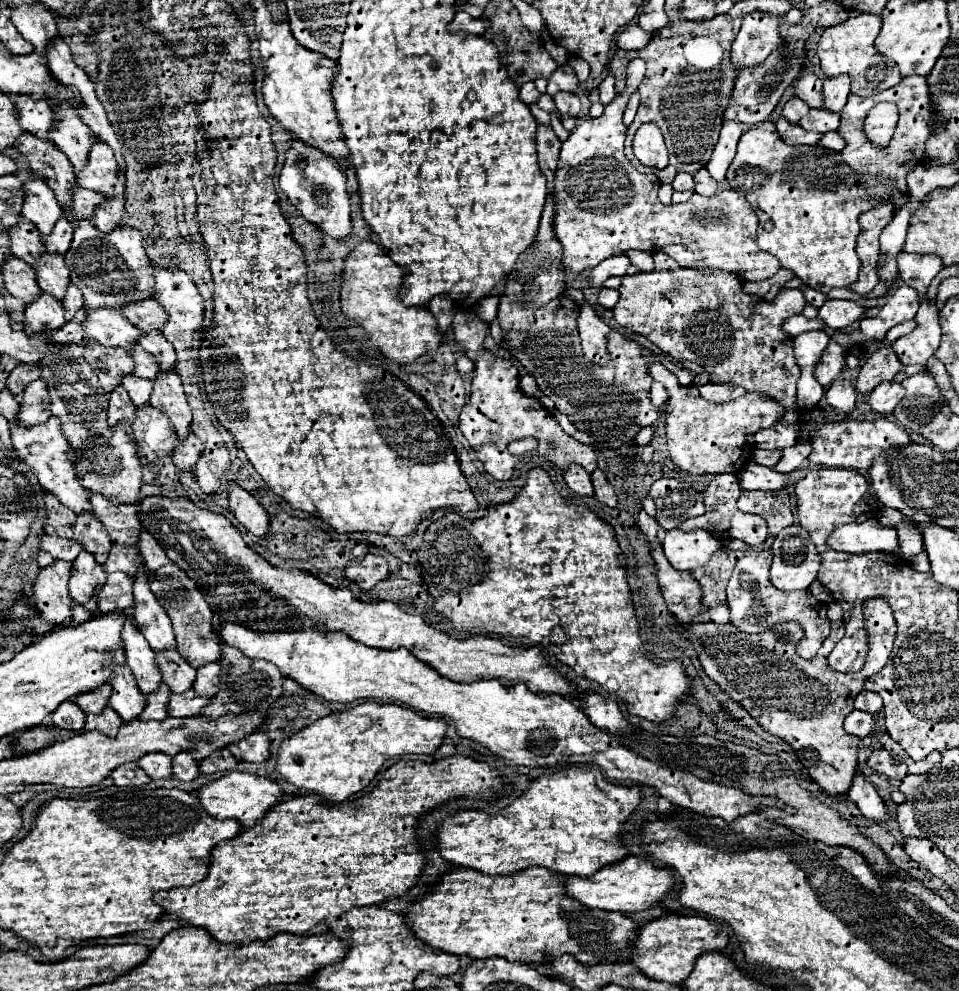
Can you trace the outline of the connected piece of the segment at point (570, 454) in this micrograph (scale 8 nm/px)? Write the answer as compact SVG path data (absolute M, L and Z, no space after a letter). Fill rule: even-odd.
M466 311L456 313L454 323L452 323L454 341L466 351L466 357L474 361L472 391L470 391L466 405L462 407L458 427L464 433L464 437L468 439L476 457L484 463L488 473L508 481L518 463L518 457L512 457L508 453L508 449L506 449L508 443L514 439L532 435L542 443L542 447L538 451L548 461L558 465L562 471L566 471L572 463L578 463L578 465L586 467L588 473L592 473L596 469L594 449L590 445L584 445L584 443L576 441L574 437L566 435L562 431L562 427L558 425L558 421L554 419L554 415L536 397L530 397L520 391L520 387L518 387L520 373L514 367L514 363L508 359L496 357L494 353L490 353L484 347L486 329L488 329L488 323L480 321L476 317L476 313L466 313Z

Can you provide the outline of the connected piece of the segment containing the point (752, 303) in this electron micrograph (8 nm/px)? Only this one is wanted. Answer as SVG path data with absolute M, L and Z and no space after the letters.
M658 251L654 253L654 271L624 275L620 285L620 301L612 309L618 325L648 337L658 349L662 349L670 359L680 363L682 367L698 373L706 369L712 375L712 381L730 381L742 385L746 391L758 391L778 401L786 409L796 409L796 359L792 349L792 337L784 335L782 321L790 315L802 313L806 301L798 289L780 289L776 299L766 305L760 297L752 297L742 291L742 283L738 277L730 277L730 273L712 273L706 269L688 269L678 267L676 261Z

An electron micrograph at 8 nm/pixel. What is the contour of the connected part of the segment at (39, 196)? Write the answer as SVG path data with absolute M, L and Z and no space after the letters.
M36 173L24 179L22 185L24 193L24 205L22 215L32 221L40 233L50 233L58 217L64 213L60 203L56 201L56 195L52 193L52 187Z

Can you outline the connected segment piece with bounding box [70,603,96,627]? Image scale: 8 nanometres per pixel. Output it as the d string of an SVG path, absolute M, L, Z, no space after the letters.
M74 605L72 607L72 619L70 619L70 627L78 627L78 625L82 625L84 621L88 621L88 619L92 619L92 617L96 617L94 613L90 613L90 611L86 611L82 605Z

